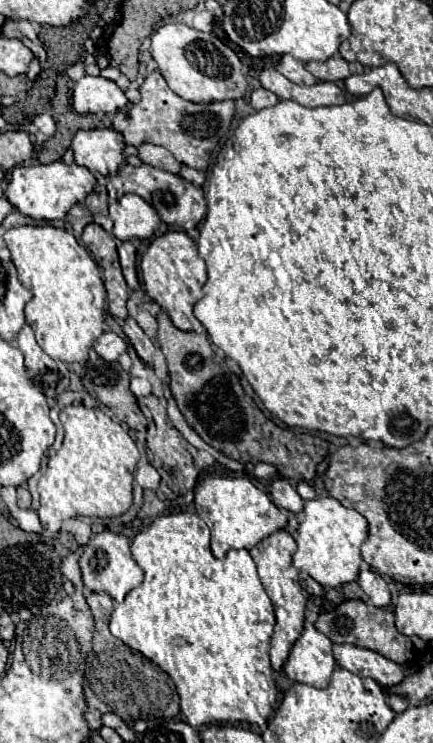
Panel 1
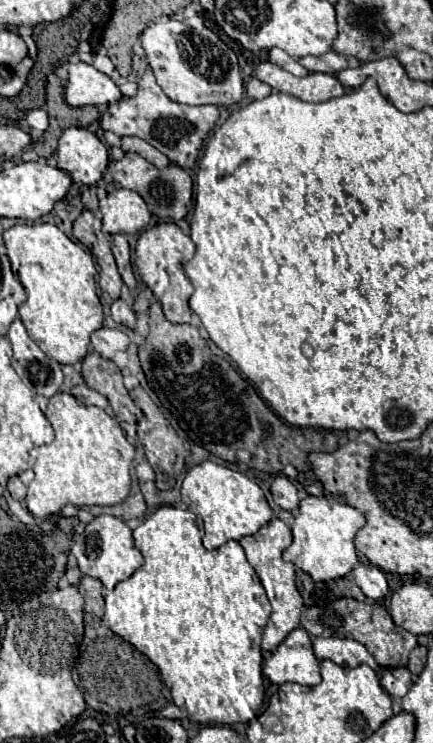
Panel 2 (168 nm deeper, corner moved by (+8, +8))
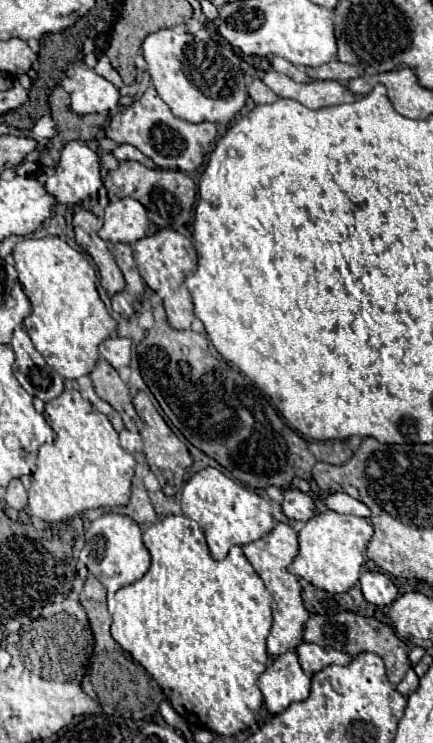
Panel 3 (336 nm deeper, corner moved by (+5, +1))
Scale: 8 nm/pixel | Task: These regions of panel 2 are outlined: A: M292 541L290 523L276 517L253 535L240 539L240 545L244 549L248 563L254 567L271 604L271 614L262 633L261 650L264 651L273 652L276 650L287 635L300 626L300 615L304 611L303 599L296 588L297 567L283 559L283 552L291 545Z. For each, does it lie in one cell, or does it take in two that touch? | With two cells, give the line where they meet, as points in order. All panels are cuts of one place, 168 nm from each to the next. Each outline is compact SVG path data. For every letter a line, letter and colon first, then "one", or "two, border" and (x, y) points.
A: one

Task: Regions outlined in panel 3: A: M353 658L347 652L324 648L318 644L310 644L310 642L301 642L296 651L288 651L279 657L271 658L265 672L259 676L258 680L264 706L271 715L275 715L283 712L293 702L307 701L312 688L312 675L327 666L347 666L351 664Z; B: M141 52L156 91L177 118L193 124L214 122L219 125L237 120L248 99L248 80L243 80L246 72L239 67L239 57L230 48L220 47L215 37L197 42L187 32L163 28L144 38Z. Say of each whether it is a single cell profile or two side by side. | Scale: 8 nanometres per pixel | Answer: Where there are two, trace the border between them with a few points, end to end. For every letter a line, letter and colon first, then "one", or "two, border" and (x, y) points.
A: two, border (296, 650), (300, 667), (310, 676)
B: one

